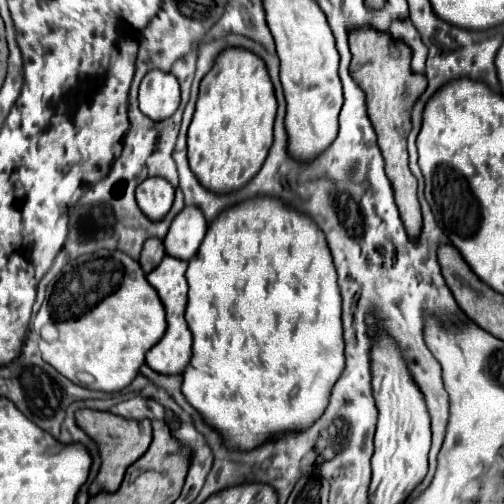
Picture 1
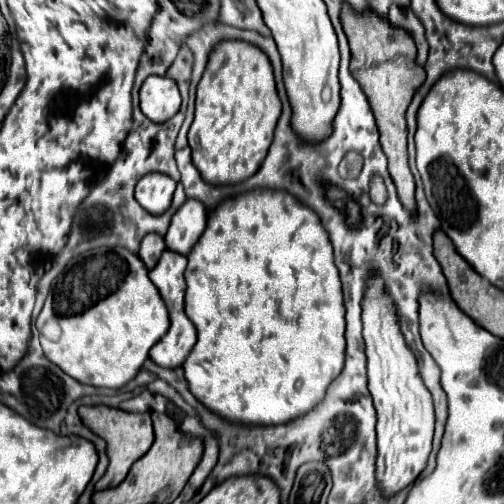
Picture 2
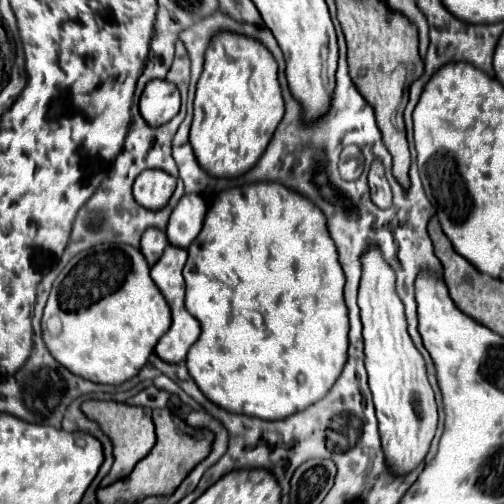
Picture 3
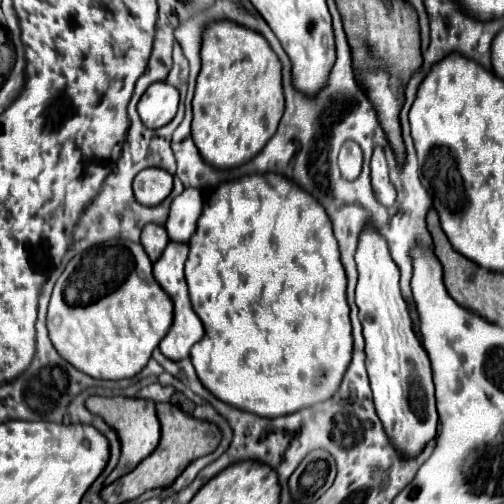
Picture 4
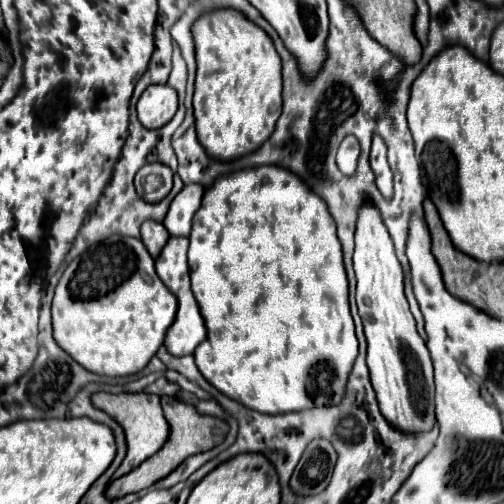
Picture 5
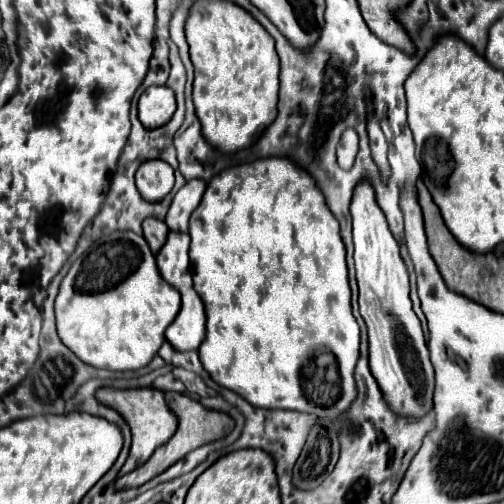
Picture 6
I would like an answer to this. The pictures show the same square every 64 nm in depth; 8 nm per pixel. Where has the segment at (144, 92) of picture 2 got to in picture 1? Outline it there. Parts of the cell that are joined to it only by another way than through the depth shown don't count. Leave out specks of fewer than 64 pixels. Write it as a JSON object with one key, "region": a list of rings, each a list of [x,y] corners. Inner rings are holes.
{"region":[[[152,70],[140,84],[140,110],[152,120],[166,120],[180,106],[178,80],[170,72]]]}

